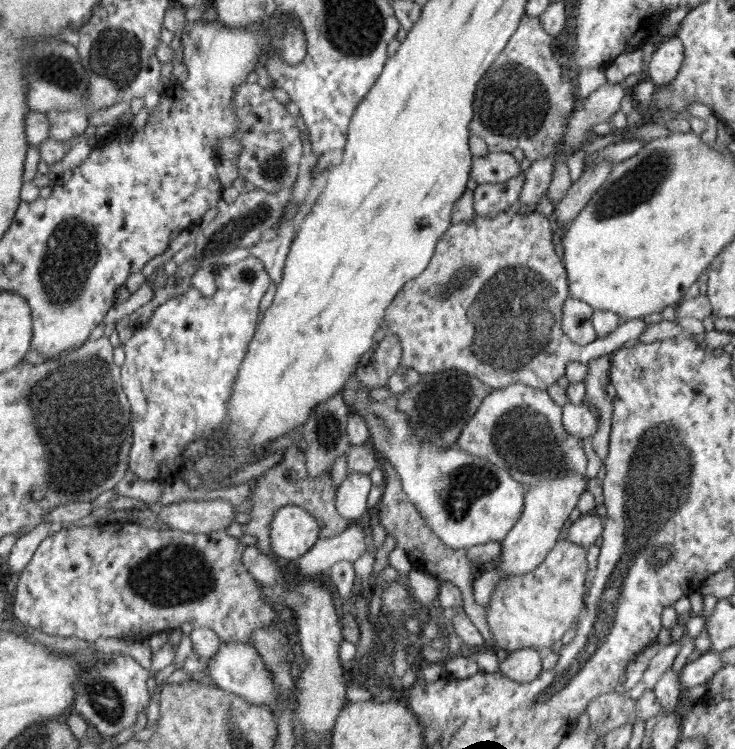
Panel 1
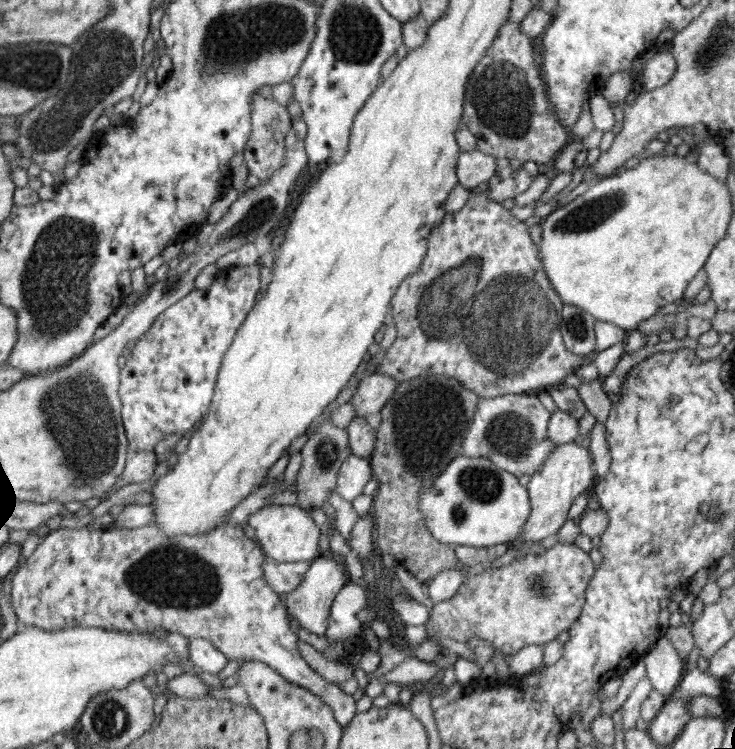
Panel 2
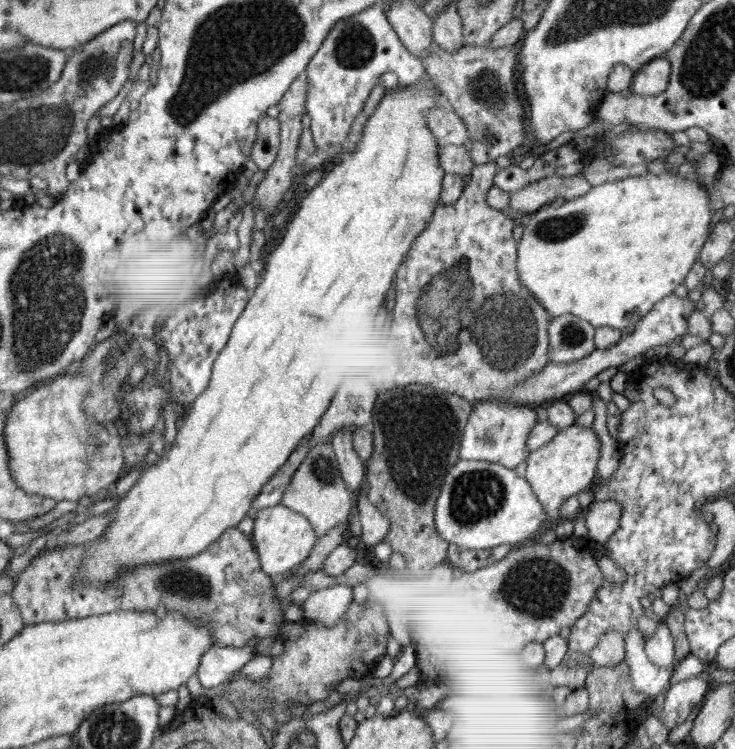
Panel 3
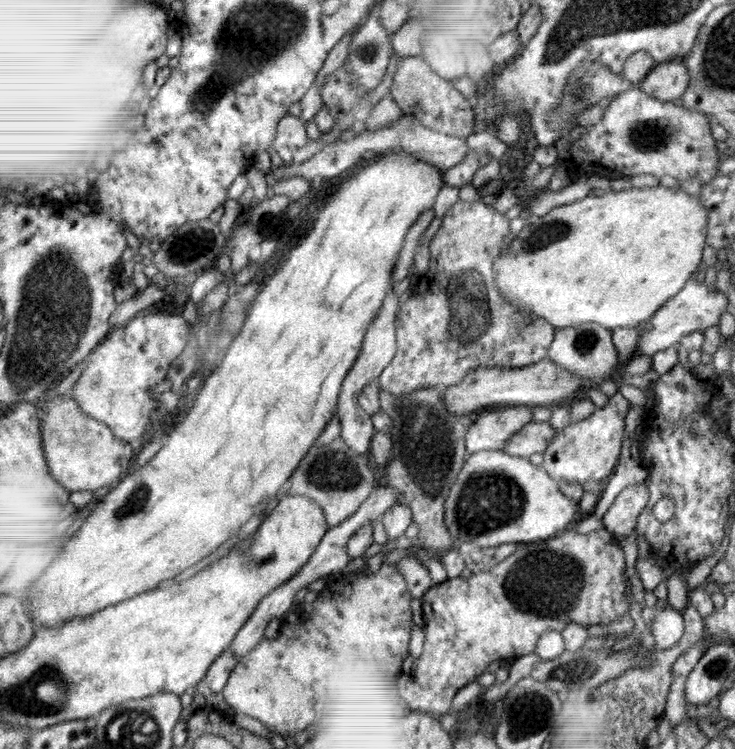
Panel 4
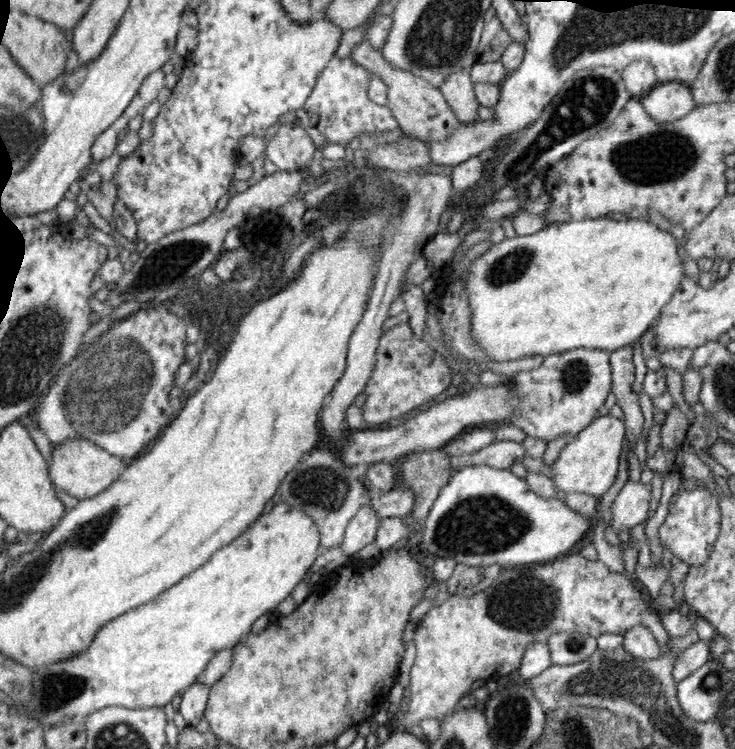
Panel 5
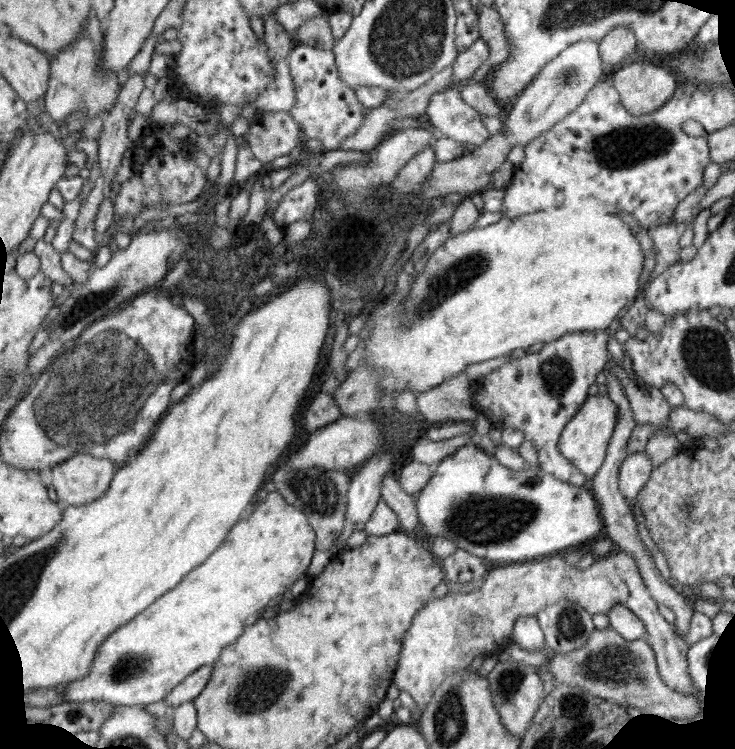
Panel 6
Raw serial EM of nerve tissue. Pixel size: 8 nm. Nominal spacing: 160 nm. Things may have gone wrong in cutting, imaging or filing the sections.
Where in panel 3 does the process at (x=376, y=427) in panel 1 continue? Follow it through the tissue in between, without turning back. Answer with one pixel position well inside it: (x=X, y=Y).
(x=482, y=505)

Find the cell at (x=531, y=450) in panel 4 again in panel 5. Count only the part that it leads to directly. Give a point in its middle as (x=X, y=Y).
(x=500, y=455)

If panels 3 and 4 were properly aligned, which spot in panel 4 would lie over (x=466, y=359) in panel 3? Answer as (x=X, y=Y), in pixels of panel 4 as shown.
(x=483, y=354)

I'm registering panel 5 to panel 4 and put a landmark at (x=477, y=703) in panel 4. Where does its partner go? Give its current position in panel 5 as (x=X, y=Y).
(x=463, y=719)

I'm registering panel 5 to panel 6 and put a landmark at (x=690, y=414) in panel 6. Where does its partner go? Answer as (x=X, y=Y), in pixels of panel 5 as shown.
(x=700, y=433)

